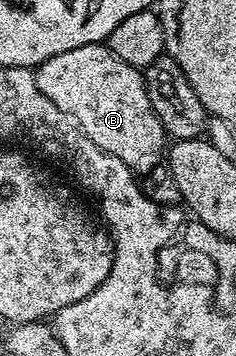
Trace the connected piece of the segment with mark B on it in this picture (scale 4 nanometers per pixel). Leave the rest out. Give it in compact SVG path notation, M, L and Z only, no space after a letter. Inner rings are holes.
M105 43L72 47L72 51L64 51L64 55L52 55L52 59L34 69L34 78L40 91L44 91L44 95L48 95L48 99L64 111L66 118L108 155L116 155L116 159L135 170L145 170L159 160L158 152L162 144L164 149L168 138L160 119L156 119L156 111L152 111L152 103L148 103L143 70L124 63L124 59L120 59L120 55L116 55Z

